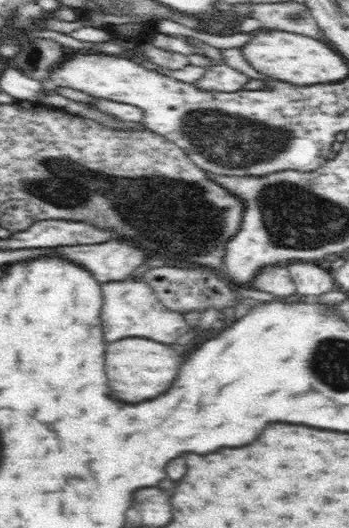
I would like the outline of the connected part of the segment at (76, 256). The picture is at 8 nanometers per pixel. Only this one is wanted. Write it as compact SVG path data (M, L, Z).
M112 237L103 243L59 246L54 253L66 257L79 267L87 268L101 285L121 282L133 276L137 267L148 259L145 249Z

